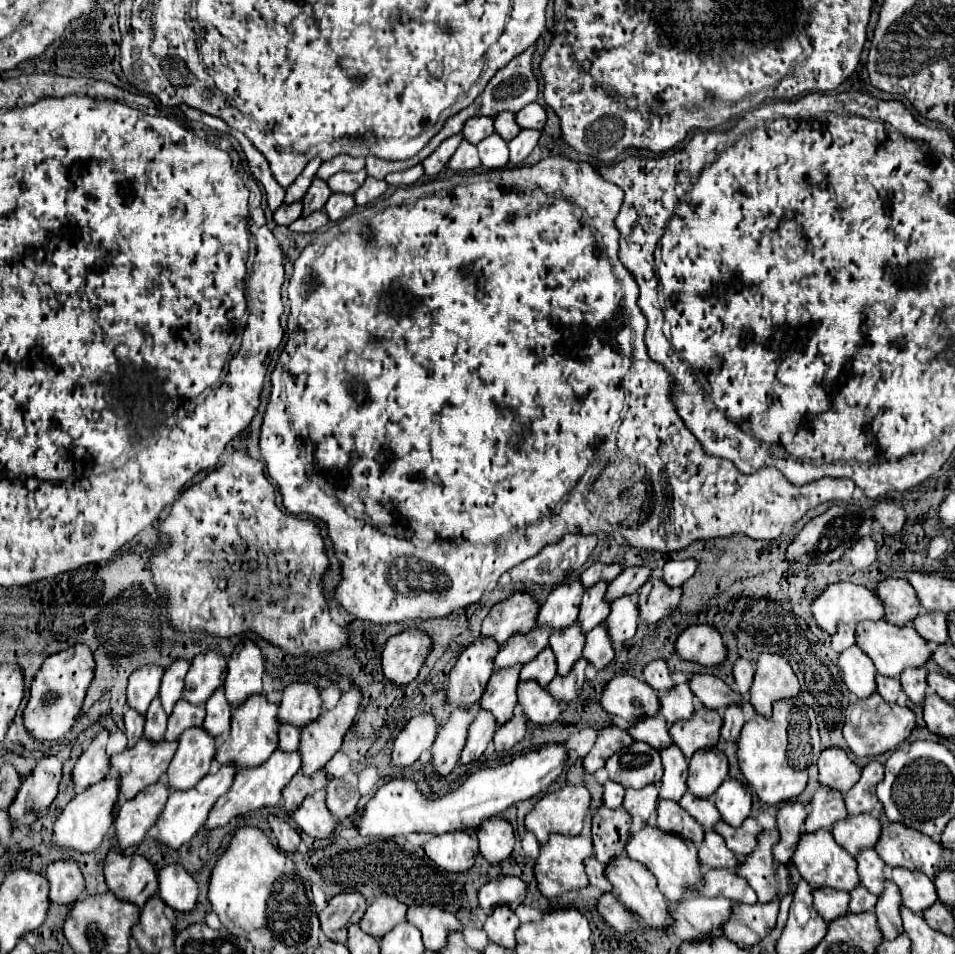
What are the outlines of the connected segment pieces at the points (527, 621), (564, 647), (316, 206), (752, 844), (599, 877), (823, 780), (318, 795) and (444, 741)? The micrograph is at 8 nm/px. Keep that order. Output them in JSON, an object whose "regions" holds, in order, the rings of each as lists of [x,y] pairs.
{"regions":[[[[516,592],[490,610],[482,622],[480,634],[484,638],[494,638],[498,646],[504,646],[514,634],[528,634],[536,624],[536,614],[536,600],[528,594]]],[[[572,624],[568,630],[556,630],[556,634],[550,634],[550,648],[558,664],[556,674],[566,676],[572,666],[582,658],[584,636],[580,634],[580,626]]],[[[314,178],[308,194],[302,198],[302,204],[304,204],[302,216],[308,216],[308,214],[312,214],[316,210],[322,210],[324,204],[326,204],[326,200],[330,198],[330,194],[332,192],[328,190],[328,184],[324,180],[320,180],[320,178]]],[[[748,816],[744,820],[744,826],[740,826],[740,828],[732,828],[726,822],[716,824],[716,832],[726,840],[726,846],[734,854],[738,854],[738,858],[746,858],[752,854],[752,850],[756,848],[756,842],[758,842],[758,834],[762,830],[764,828],[752,816]]],[[[590,858],[586,862],[586,874],[588,874],[592,886],[598,886],[602,892],[614,892],[612,884],[606,878],[606,866],[600,864],[600,862],[596,862],[596,858]]],[[[826,748],[818,760],[818,780],[822,786],[846,794],[860,778],[860,768],[840,748]]],[[[325,788],[317,790],[310,798],[306,798],[300,810],[292,814],[292,818],[302,828],[302,832],[314,838],[330,838],[338,824],[326,806]]],[[[478,704],[472,710],[452,710],[448,722],[438,732],[436,742],[430,748],[432,766],[438,778],[446,778],[456,768],[460,760],[460,750],[464,748],[468,736],[468,726],[472,724],[472,718],[476,718],[478,710]]]]}

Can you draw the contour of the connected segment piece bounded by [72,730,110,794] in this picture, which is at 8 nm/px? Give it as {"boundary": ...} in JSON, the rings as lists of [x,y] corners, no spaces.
{"boundary":[[[102,730],[78,758],[72,770],[72,782],[74,782],[76,794],[80,794],[88,786],[108,776],[110,766],[108,766],[108,756],[106,756],[106,742],[108,742],[108,732]]]}

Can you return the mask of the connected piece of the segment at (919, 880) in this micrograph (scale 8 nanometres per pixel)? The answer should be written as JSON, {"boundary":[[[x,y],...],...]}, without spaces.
{"boundary":[[[894,868],[892,870],[892,880],[902,892],[904,906],[908,910],[912,910],[914,914],[922,914],[934,902],[938,902],[938,894],[936,894],[934,882],[926,874],[920,874],[918,870]]]}

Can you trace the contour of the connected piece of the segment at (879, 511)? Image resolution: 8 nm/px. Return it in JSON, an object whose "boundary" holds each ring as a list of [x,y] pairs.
{"boundary":[[[882,500],[872,508],[872,518],[882,526],[882,532],[886,536],[892,536],[902,530],[902,526],[906,522],[906,512],[900,502]]]}

